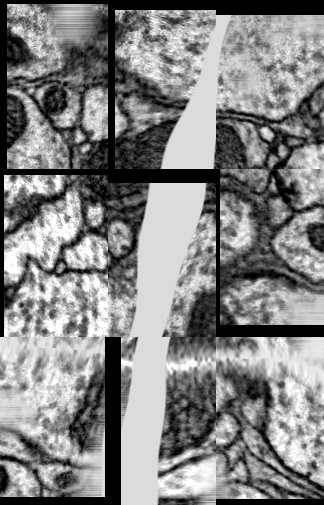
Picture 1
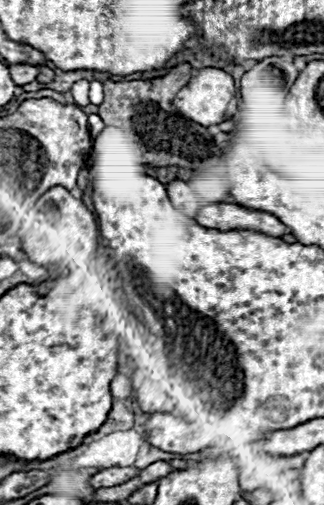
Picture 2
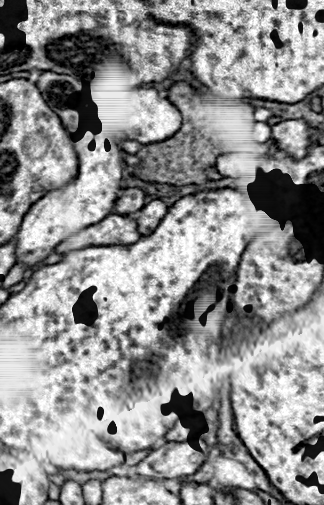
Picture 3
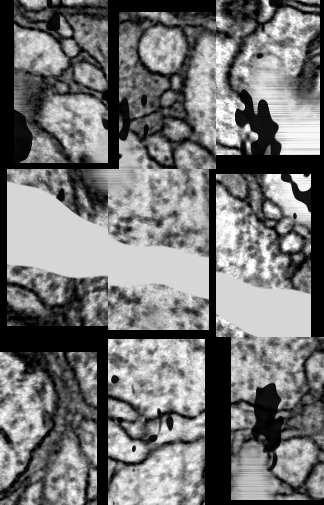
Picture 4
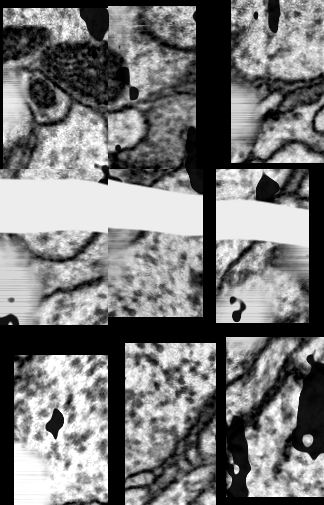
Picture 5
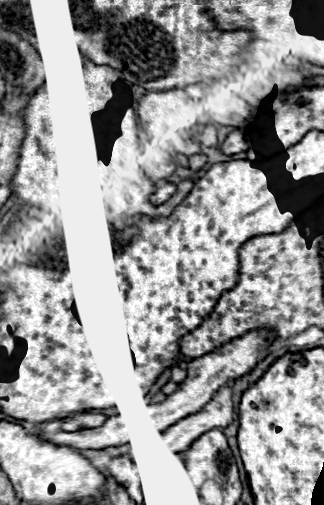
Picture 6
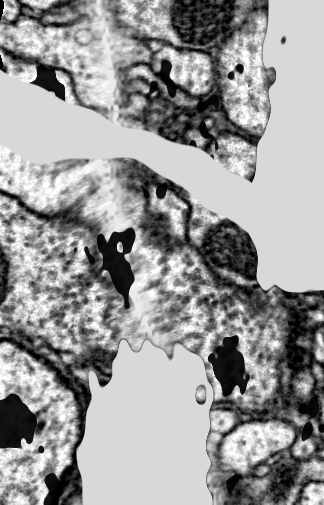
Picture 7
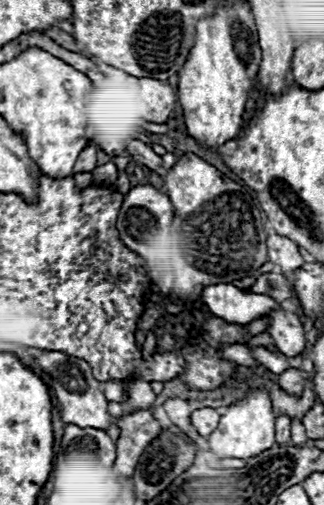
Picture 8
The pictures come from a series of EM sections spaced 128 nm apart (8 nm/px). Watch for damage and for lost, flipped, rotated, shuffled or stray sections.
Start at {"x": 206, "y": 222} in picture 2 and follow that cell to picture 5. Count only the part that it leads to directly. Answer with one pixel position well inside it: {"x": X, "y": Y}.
{"x": 46, "y": 276}

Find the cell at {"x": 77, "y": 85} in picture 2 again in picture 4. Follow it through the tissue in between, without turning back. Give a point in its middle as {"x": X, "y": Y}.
{"x": 68, "y": 46}

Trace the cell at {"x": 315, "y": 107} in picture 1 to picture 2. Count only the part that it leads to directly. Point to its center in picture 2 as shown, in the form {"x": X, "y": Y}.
{"x": 12, "y": 54}

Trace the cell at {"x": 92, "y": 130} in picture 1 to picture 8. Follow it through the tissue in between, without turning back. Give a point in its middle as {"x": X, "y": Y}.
{"x": 152, "y": 99}

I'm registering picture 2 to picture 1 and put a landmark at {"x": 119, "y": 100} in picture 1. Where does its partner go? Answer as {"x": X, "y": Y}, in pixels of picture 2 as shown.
{"x": 201, "y": 82}

